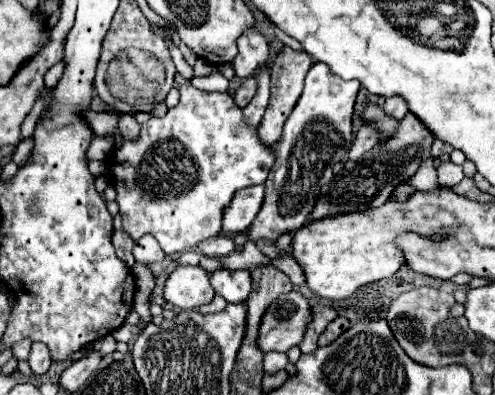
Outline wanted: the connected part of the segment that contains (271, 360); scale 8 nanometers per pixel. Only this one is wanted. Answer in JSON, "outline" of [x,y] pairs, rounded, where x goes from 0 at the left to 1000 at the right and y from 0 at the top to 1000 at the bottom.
{"outline":[[[537,891],[533,896],[533,942],[554,947],[562,937],[574,937],[582,922],[582,901],[566,891]]]}

